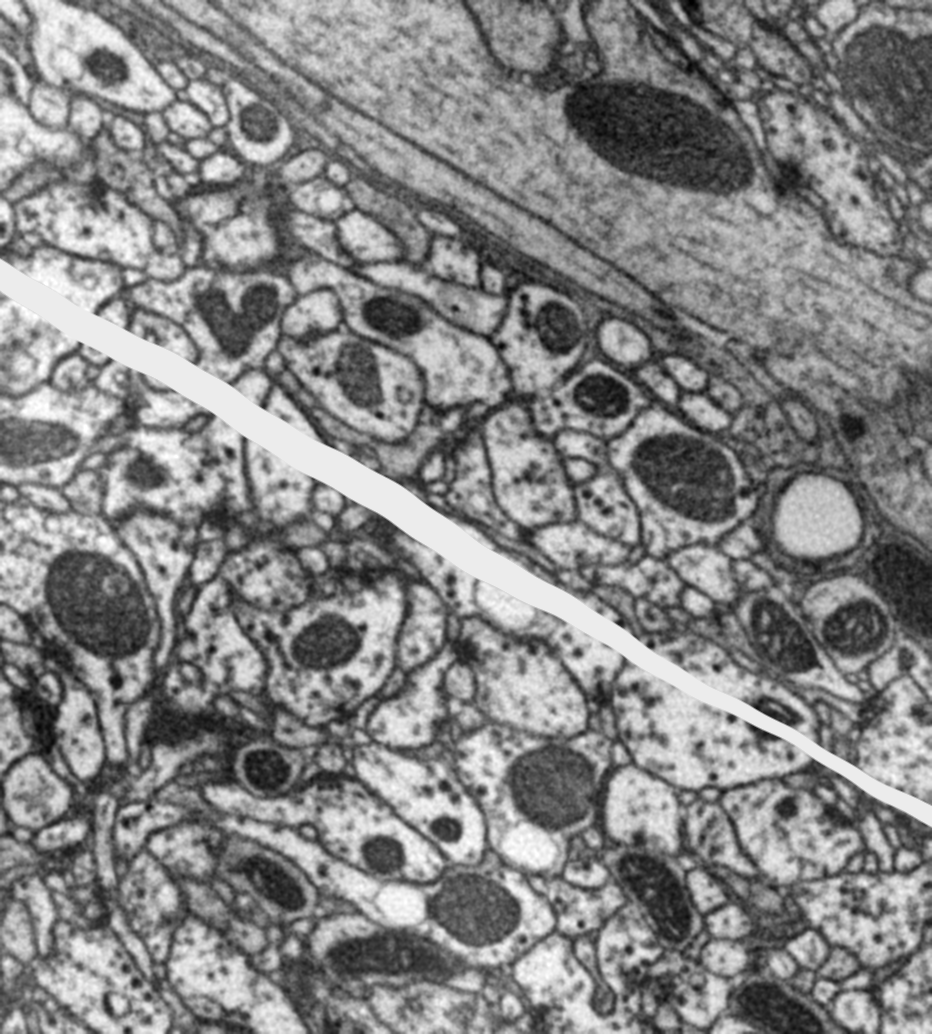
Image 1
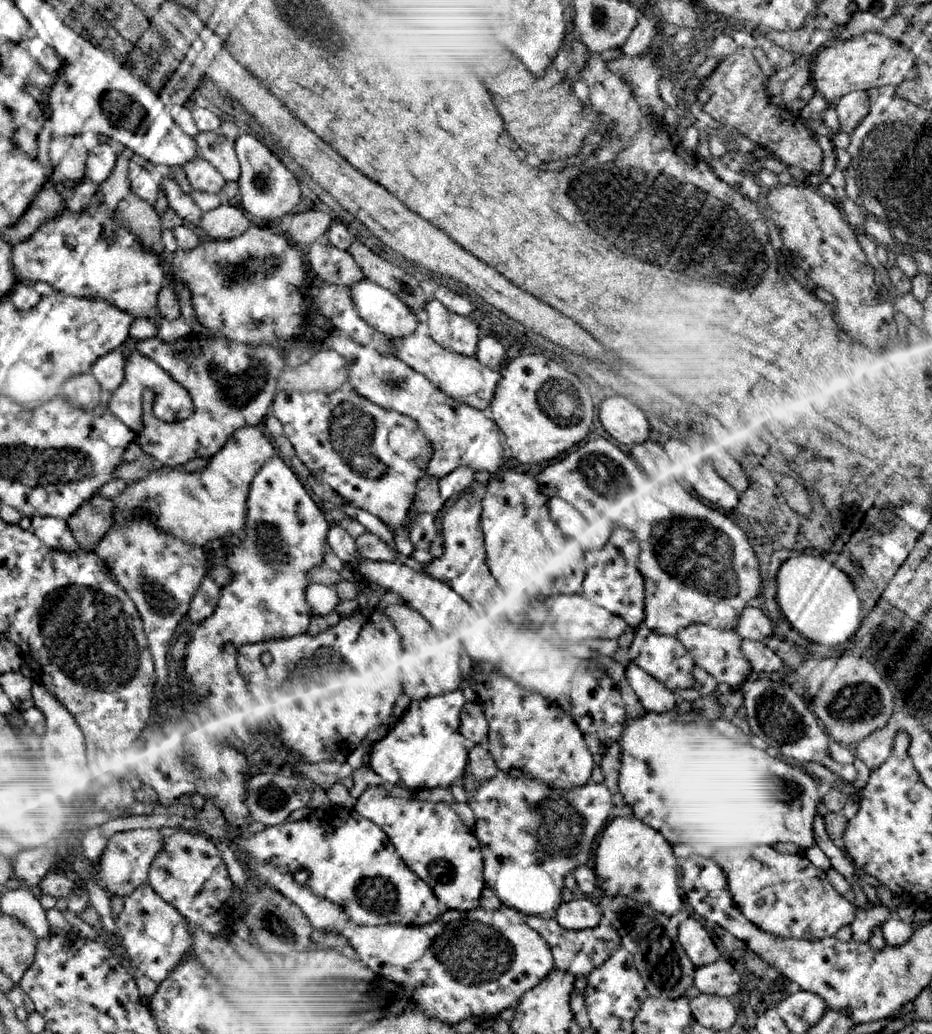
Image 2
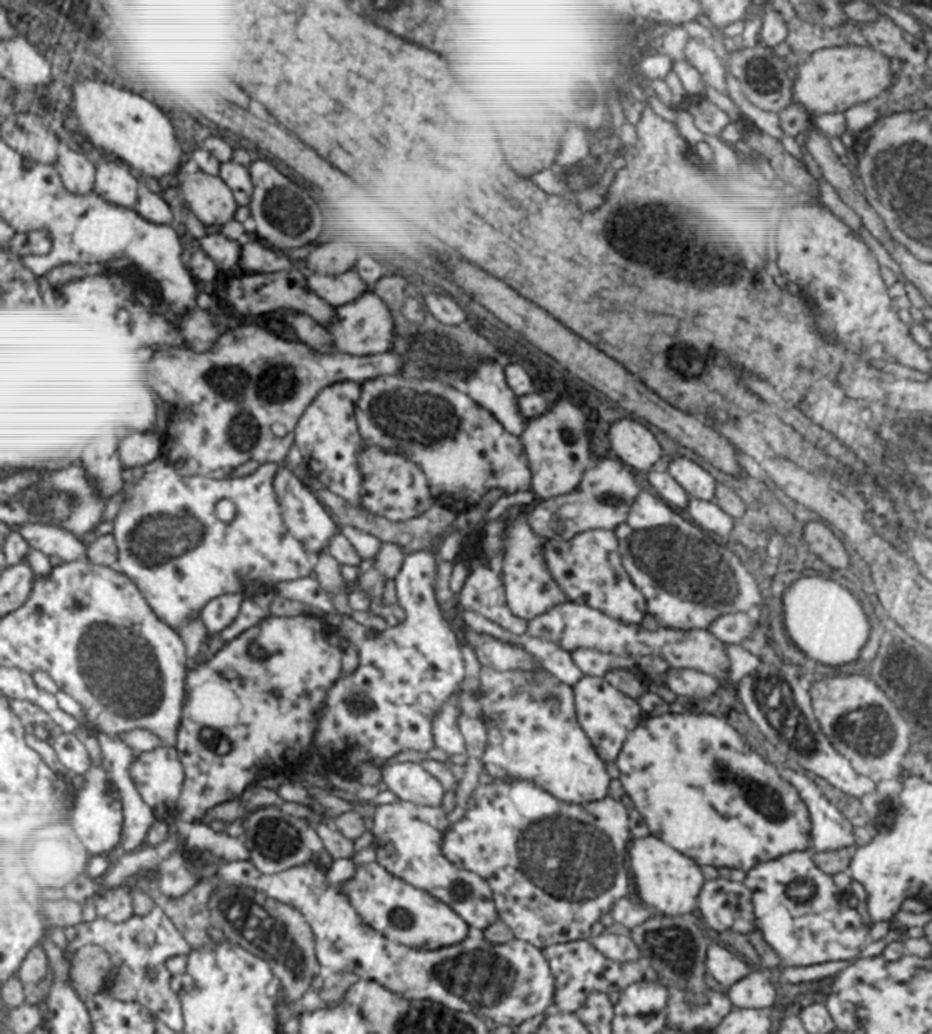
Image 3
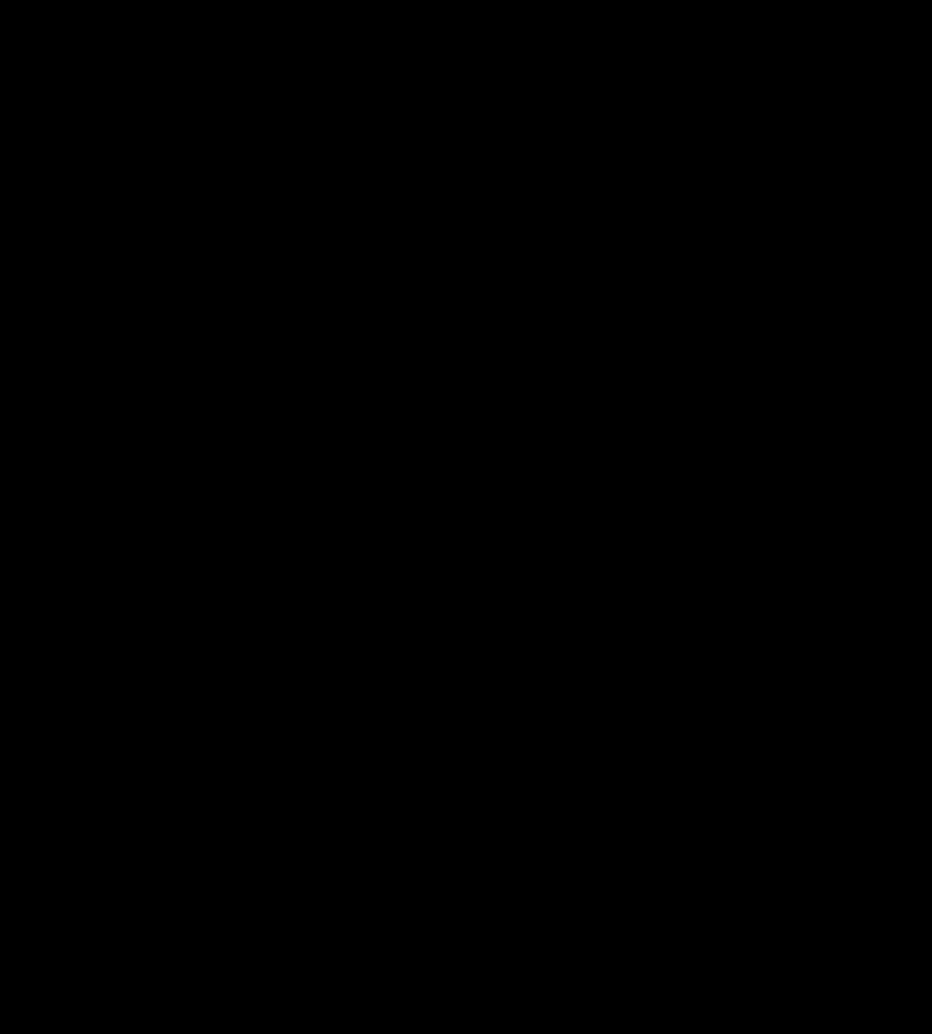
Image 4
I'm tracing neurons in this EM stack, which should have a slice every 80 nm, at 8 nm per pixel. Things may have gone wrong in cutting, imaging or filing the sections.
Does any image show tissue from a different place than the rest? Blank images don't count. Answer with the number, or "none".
none

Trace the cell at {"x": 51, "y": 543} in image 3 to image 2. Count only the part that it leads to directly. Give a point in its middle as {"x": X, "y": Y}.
{"x": 55, "y": 532}

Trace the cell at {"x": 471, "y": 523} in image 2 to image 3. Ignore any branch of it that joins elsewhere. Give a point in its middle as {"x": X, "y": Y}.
{"x": 484, "y": 591}

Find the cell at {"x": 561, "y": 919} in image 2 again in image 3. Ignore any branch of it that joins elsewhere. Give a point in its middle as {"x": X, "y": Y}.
{"x": 618, "y": 948}

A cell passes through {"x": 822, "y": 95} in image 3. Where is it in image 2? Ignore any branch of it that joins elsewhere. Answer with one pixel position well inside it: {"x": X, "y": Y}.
{"x": 873, "y": 61}

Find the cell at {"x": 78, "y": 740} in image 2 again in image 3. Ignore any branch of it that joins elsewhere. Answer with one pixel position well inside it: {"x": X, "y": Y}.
{"x": 98, "y": 815}

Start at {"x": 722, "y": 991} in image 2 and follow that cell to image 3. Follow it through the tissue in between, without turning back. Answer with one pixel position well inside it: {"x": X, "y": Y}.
{"x": 755, "y": 992}

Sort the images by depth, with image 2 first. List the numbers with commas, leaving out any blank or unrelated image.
2, 1, 3

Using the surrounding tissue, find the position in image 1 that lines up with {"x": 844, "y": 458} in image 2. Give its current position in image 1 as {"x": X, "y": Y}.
{"x": 840, "y": 366}

